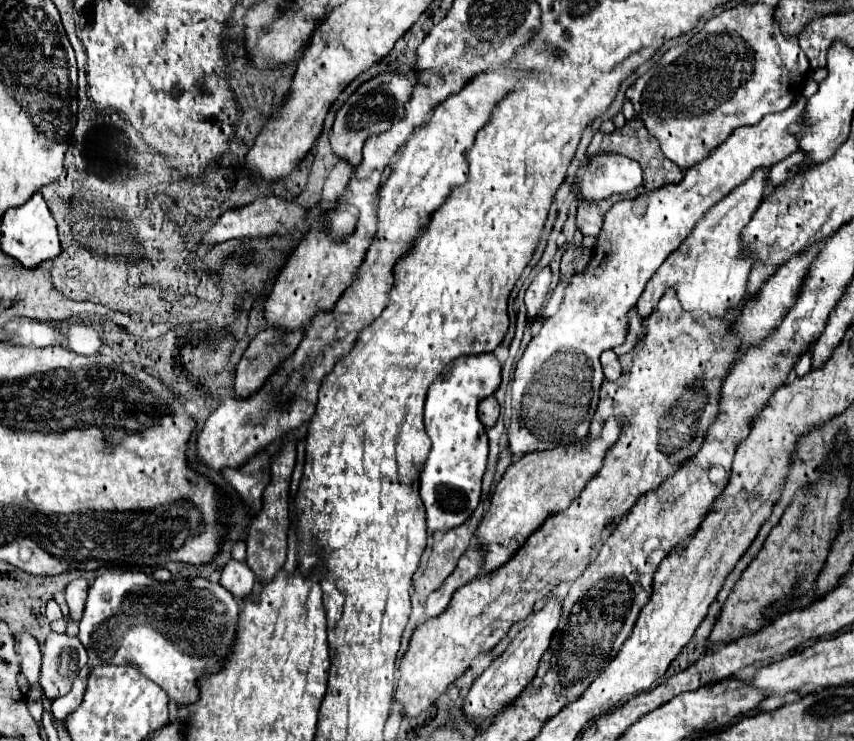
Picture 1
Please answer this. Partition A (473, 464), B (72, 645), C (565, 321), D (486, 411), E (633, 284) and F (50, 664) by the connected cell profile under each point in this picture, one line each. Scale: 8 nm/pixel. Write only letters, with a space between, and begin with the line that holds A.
A
B F
C E
D

